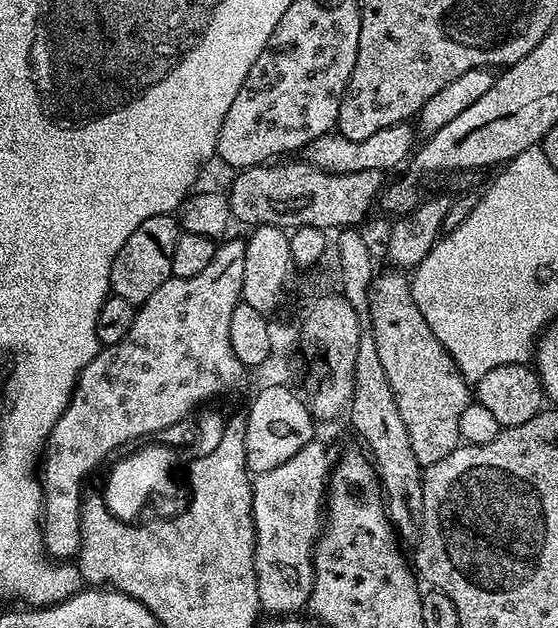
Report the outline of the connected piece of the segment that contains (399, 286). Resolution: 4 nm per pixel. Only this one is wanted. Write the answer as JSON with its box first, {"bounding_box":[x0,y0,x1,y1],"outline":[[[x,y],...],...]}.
{"bounding_box":[369,268,472,468],"outline":[[[387,268],[384,274],[379,272],[374,275],[370,285],[370,304],[369,326],[373,330],[389,388],[396,398],[397,411],[401,414],[402,423],[408,432],[413,456],[423,468],[437,464],[437,460],[445,460],[445,456],[449,456],[449,452],[453,452],[460,445],[461,412],[465,412],[465,408],[472,401],[472,387],[449,356],[447,349],[437,340],[437,336],[433,336],[433,328],[425,324],[425,316],[421,316],[421,308],[417,308],[417,300],[413,300],[408,275],[402,269]]]}

